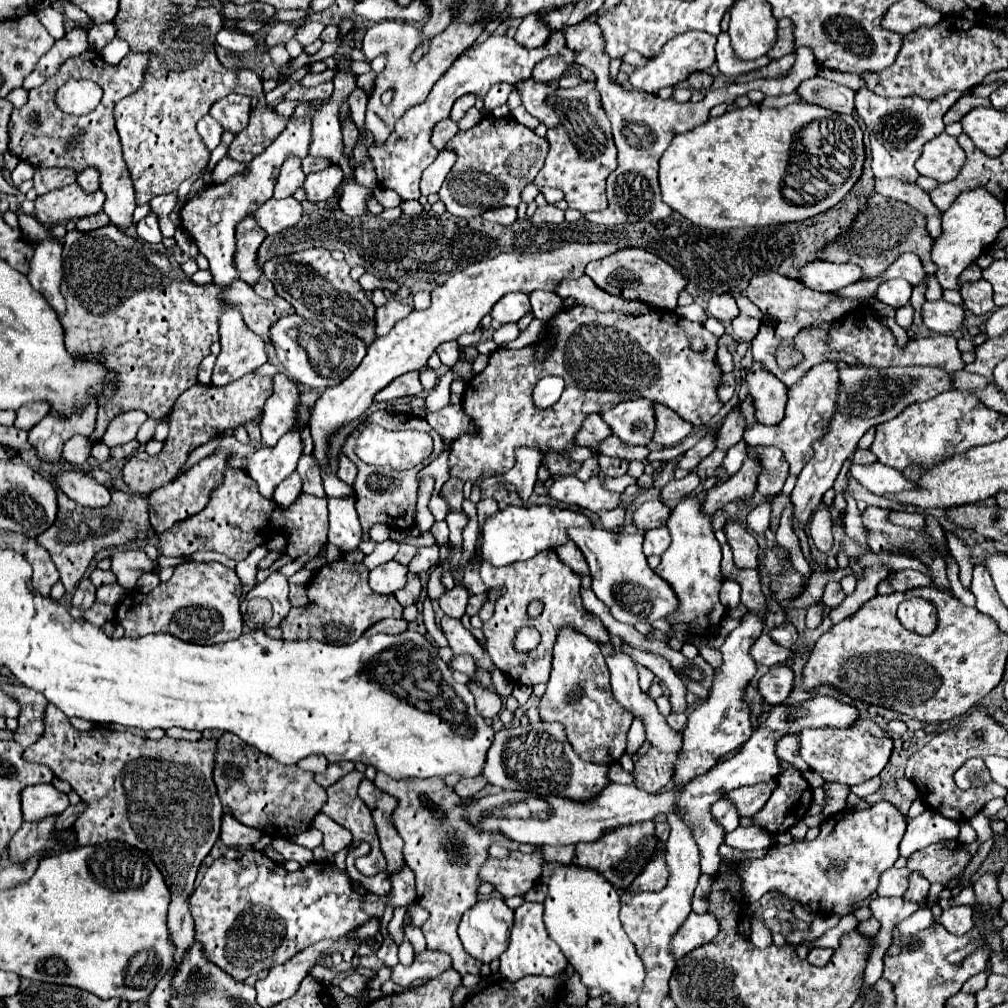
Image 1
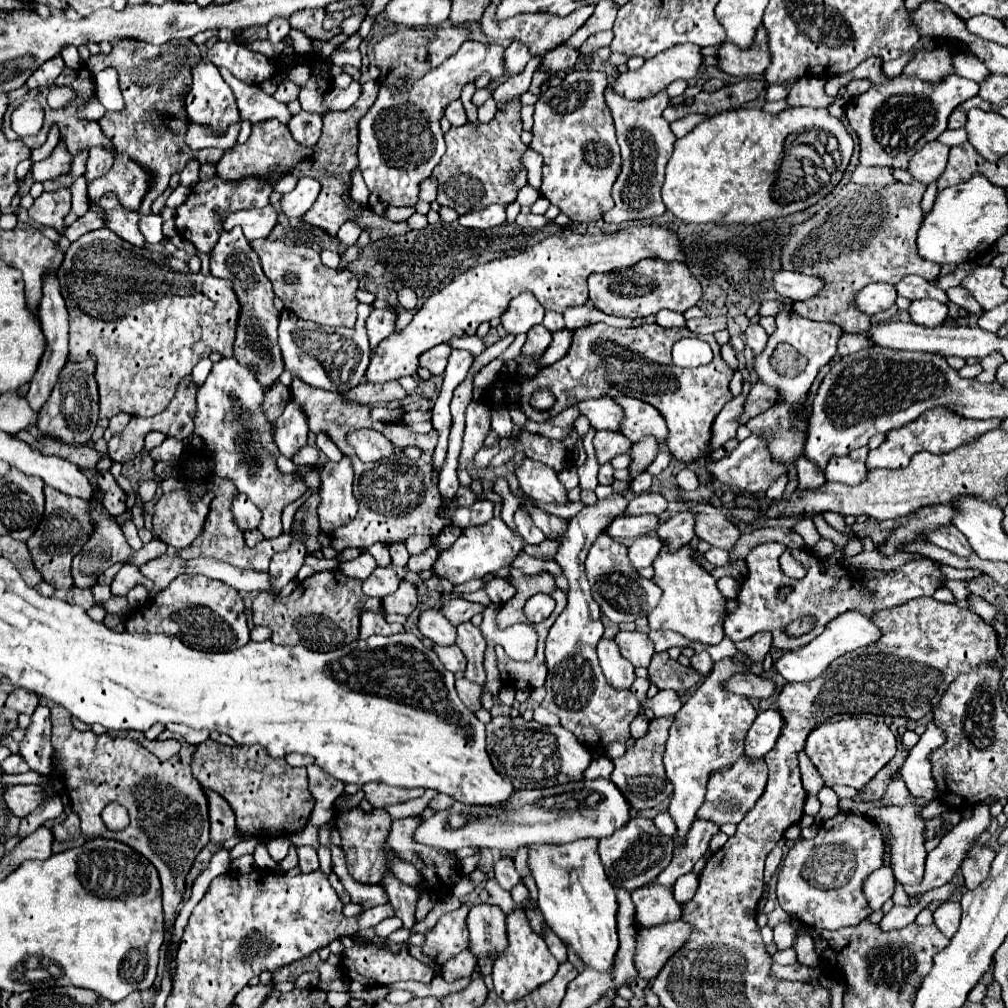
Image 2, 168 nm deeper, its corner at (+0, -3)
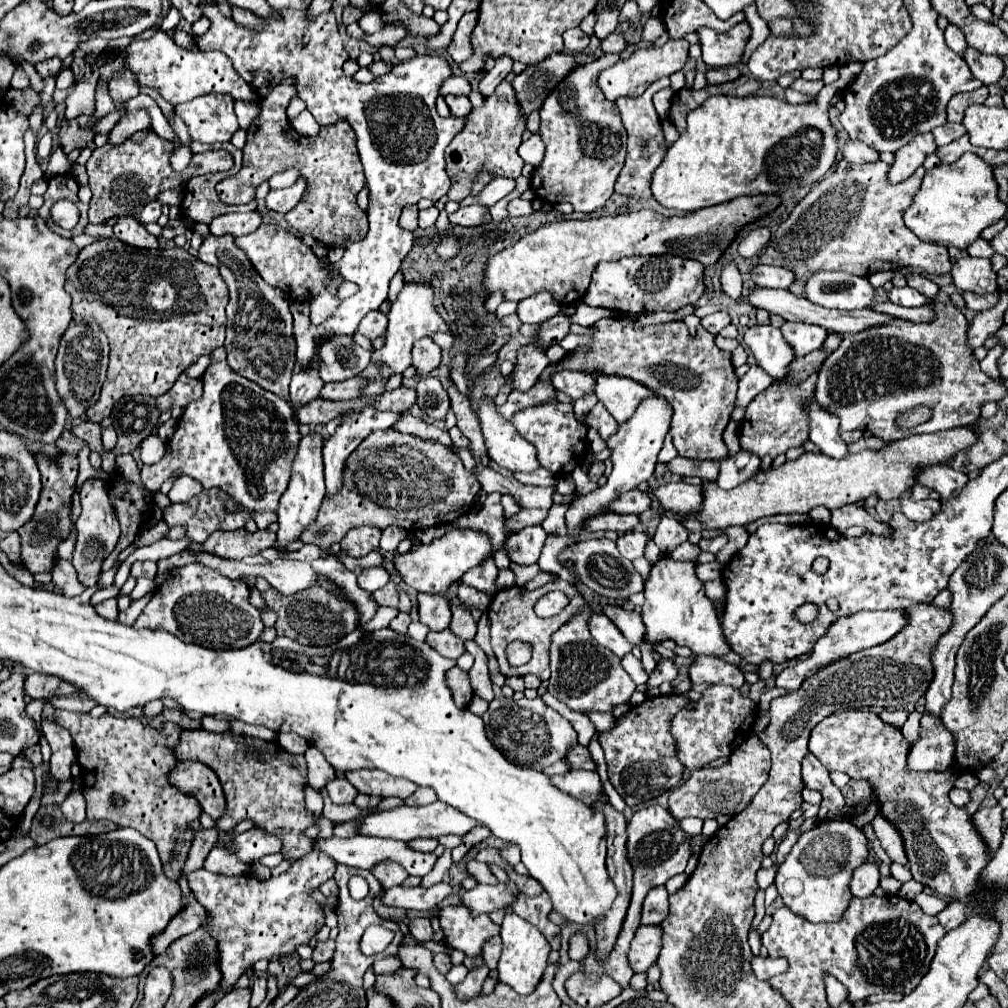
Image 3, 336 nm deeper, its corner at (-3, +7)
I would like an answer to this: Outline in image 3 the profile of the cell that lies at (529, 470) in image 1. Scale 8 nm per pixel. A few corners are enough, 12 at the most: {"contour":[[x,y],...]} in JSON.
{"contour":[[542,525],[506,541],[510,561],[536,563],[546,541]]}

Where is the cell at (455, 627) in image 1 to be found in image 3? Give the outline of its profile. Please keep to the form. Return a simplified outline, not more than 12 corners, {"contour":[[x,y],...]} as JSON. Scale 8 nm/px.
{"contour":[[418,593],[420,621],[442,631],[452,621],[450,601]]}

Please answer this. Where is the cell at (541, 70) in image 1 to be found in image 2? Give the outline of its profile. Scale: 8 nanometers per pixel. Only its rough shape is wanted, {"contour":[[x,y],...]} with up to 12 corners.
{"contour":[[559,45],[543,57],[551,73],[575,67],[579,49]]}

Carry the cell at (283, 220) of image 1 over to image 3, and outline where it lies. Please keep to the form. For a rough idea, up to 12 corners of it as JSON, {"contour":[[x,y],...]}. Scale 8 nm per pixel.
{"contour":[[260,211],[226,213],[210,223],[210,233],[234,237],[256,231]]}

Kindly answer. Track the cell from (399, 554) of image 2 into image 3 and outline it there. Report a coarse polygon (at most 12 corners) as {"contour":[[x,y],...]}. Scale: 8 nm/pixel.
{"contour":[[398,527],[384,529],[380,549],[394,553],[408,531]]}

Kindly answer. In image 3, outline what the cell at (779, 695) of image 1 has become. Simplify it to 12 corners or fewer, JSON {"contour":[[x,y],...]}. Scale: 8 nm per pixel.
{"contour":[[698,655],[692,683],[740,689],[744,669],[712,655]]}

